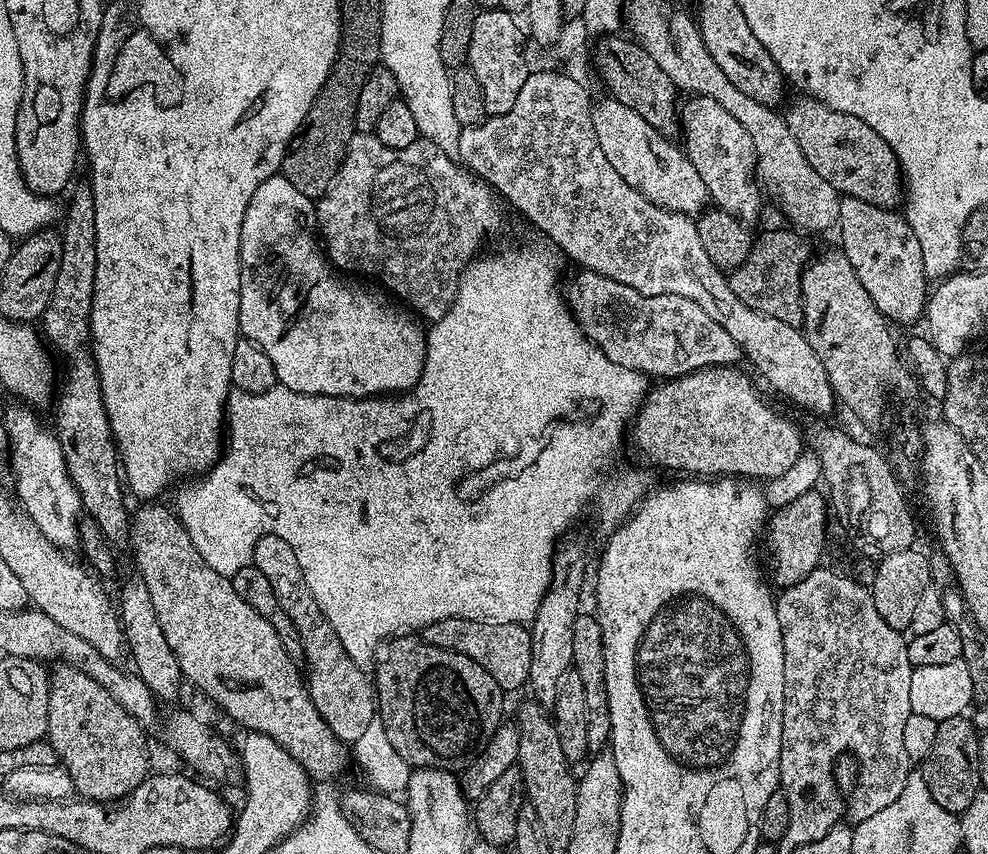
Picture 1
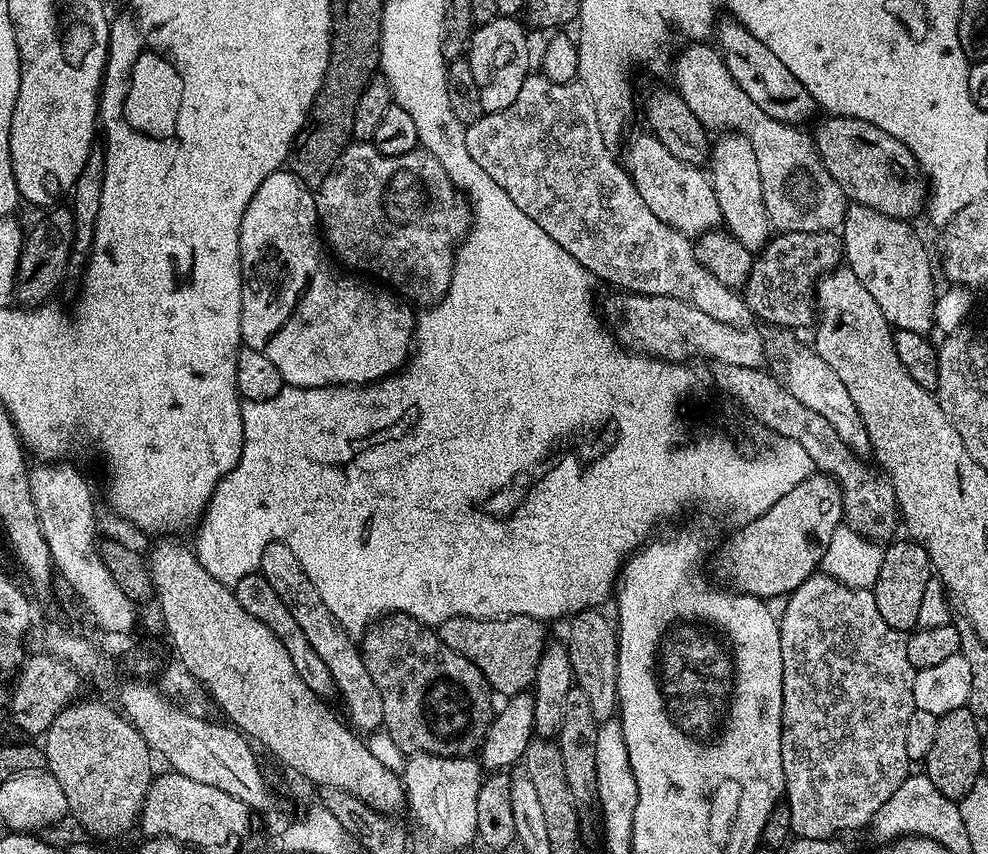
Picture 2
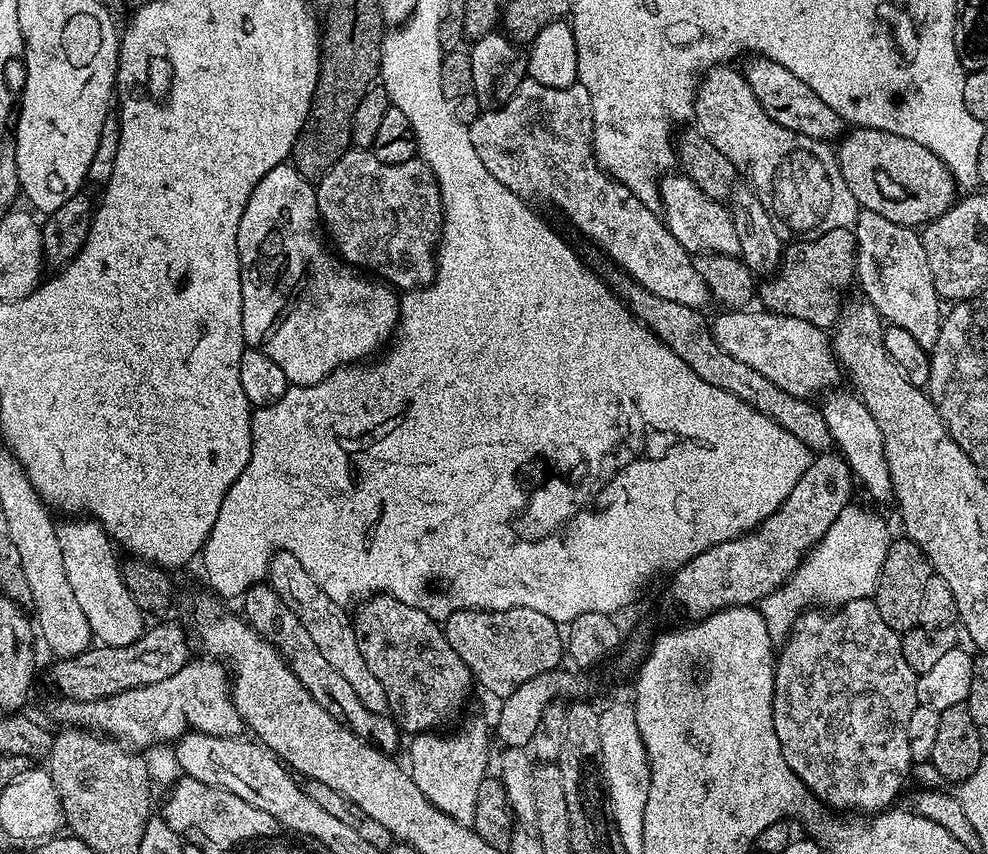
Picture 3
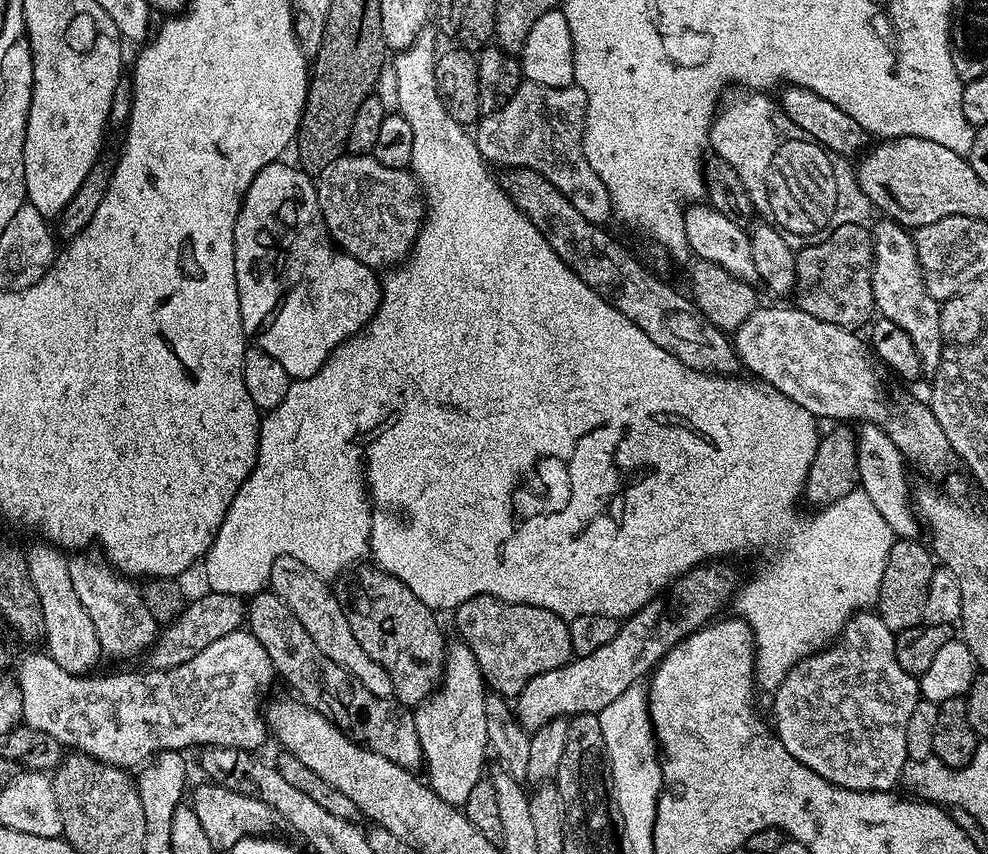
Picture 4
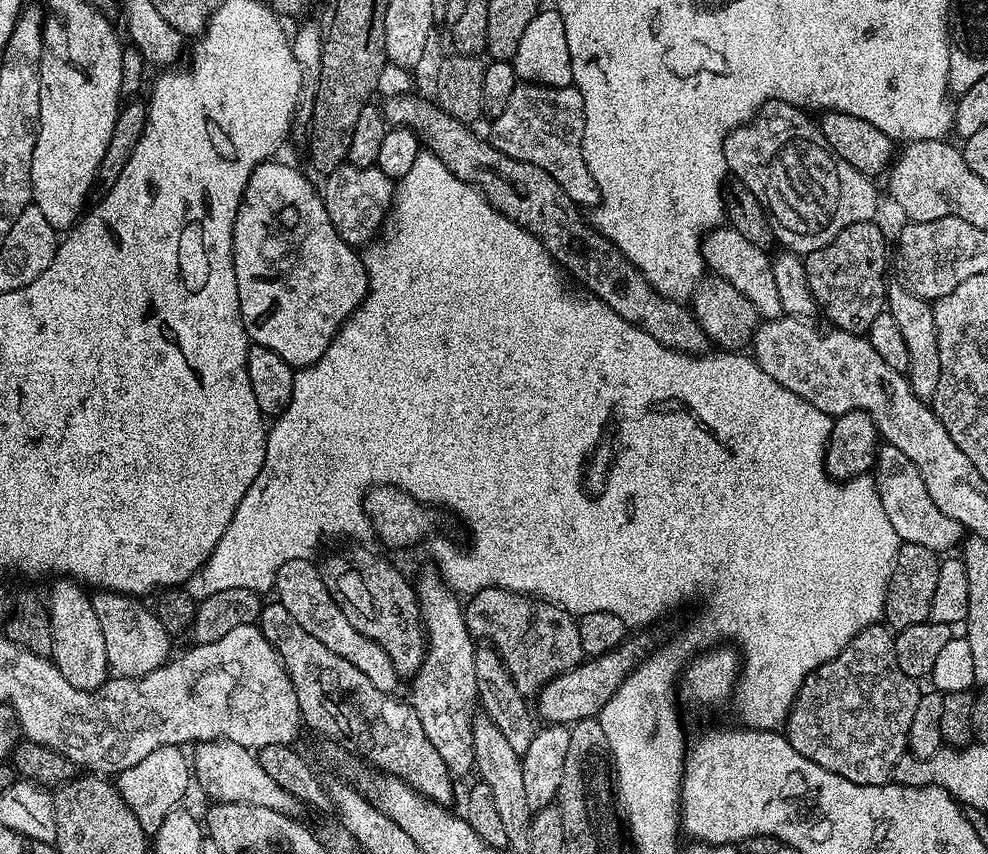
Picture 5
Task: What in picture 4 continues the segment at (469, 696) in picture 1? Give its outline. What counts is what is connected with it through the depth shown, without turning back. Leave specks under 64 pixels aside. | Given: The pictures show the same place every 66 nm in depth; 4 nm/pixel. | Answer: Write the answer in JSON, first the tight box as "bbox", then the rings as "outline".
{"bbox":[342,566,446,706],"outline":[[[368,566],[361,567],[360,570],[361,572],[353,578],[352,585],[345,590],[344,596],[342,592],[346,622],[350,622],[350,630],[354,630],[358,646],[362,646],[362,650],[366,650],[366,654],[370,654],[370,658],[374,658],[374,662],[378,662],[378,666],[382,666],[382,670],[390,674],[395,699],[404,706],[422,704],[436,691],[444,675],[446,641],[444,642],[444,632],[436,621],[437,613],[426,607],[410,590],[410,586],[406,586],[390,573],[373,571]]]}

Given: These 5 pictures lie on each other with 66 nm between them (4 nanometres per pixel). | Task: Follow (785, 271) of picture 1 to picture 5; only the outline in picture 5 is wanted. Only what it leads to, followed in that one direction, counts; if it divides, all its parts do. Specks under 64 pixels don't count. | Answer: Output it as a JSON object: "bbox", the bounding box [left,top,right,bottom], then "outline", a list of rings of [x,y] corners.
{"bbox":[803,222,888,334],"outline":[[[854,222],[854,226],[846,226],[846,230],[838,230],[826,246],[807,253],[803,257],[806,270],[806,282],[810,286],[812,296],[816,300],[817,309],[829,321],[833,328],[840,328],[844,332],[857,334],[867,333],[870,322],[878,318],[878,314],[886,308],[886,279],[884,271],[888,268],[888,240],[876,222]]]}

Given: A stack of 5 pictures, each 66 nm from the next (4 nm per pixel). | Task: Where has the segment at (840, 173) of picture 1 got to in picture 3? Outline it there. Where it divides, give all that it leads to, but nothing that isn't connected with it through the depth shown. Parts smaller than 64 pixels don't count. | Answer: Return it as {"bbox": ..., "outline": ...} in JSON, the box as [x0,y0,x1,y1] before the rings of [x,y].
{"bbox":[835,126,958,229],"outline":[[[856,126],[839,141],[835,153],[842,178],[846,178],[846,186],[861,209],[882,214],[890,222],[919,229],[938,219],[958,199],[958,185],[946,162],[926,146],[902,138],[902,134]]]}

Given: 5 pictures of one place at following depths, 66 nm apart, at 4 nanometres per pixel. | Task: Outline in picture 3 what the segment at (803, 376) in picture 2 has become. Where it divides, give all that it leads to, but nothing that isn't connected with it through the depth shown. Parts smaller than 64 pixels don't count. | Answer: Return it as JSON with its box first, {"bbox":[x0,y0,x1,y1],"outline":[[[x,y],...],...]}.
{"bbox":[822,390,893,500],"outline":[[[832,390],[823,397],[822,411],[824,421],[832,435],[833,445],[850,466],[853,477],[864,483],[864,488],[876,500],[893,499],[890,466],[886,462],[886,446],[882,442],[882,430],[878,430],[878,422],[874,422],[874,414],[866,410],[860,397],[849,392]]]}

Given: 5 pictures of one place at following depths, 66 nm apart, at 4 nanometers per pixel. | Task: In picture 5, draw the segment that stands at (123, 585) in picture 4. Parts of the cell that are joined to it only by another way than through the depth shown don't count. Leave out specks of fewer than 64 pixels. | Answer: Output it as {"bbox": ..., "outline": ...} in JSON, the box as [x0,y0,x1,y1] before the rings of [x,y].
{"bbox":[92,590,173,677],"outline":[[[100,590],[92,596],[94,614],[102,625],[102,638],[106,642],[109,671],[122,677],[140,677],[160,668],[173,655],[173,637],[158,622],[155,611],[144,605],[143,599],[125,596],[123,592]]]}

